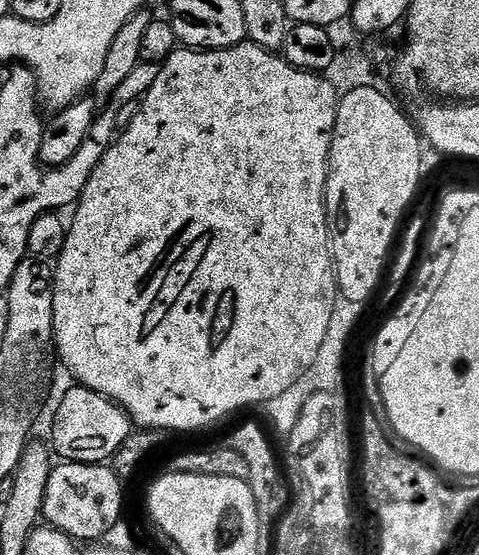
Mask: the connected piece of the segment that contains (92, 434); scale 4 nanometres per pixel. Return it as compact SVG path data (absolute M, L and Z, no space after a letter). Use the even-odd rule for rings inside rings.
M79 383L64 393L56 418L52 421L51 448L57 458L83 465L103 465L111 462L127 437L134 432L134 422L128 414L98 391L88 389Z

